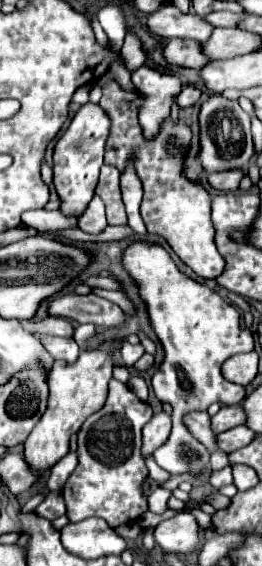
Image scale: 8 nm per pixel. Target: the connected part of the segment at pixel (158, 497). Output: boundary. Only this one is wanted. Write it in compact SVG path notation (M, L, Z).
M157 488L151 496L149 496L149 510L155 512L155 514L163 514L167 510L167 500L169 500L171 492L169 490L163 490L163 488Z

